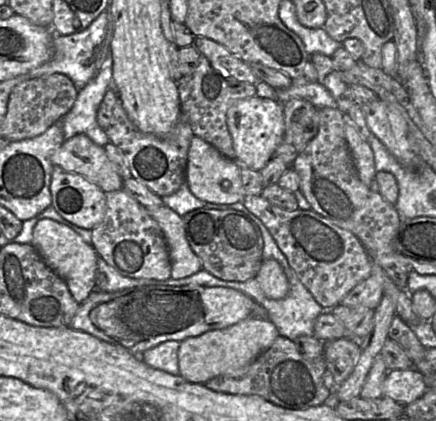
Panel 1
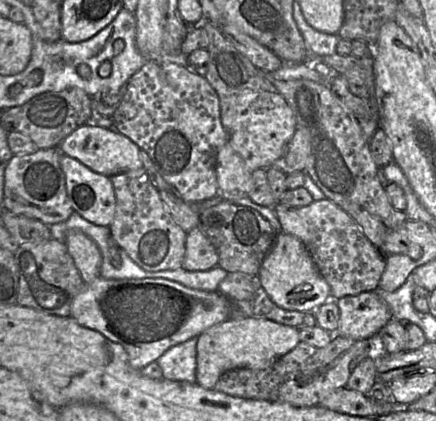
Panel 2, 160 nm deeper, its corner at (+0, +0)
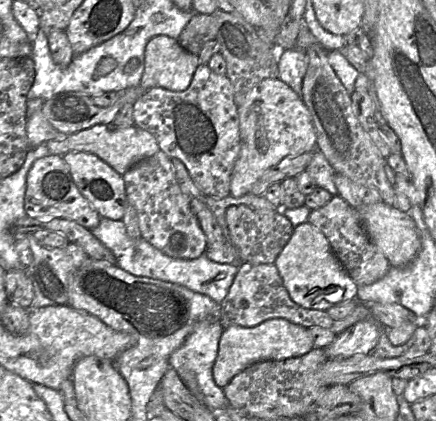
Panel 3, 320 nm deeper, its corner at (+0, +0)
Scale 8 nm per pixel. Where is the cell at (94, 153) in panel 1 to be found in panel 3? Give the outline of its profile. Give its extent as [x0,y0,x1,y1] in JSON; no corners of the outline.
[45,124,159,175]

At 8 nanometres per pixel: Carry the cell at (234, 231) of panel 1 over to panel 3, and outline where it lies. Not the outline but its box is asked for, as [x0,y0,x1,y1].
[225,206,294,264]

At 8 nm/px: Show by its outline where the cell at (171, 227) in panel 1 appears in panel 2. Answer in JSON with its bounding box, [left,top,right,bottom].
[182,228,218,271]

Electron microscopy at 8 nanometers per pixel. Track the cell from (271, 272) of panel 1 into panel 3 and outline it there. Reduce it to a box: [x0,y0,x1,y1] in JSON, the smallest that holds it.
[274,222,358,311]

